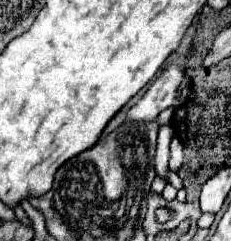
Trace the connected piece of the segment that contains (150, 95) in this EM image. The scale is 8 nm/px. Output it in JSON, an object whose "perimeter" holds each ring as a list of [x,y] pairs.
{"perimeter":[[[170,64],[156,80],[154,84],[144,92],[144,96],[134,104],[126,116],[126,120],[142,120],[142,122],[154,122],[158,114],[170,106],[176,104],[176,90],[180,82],[184,80],[182,68],[176,64]]]}

